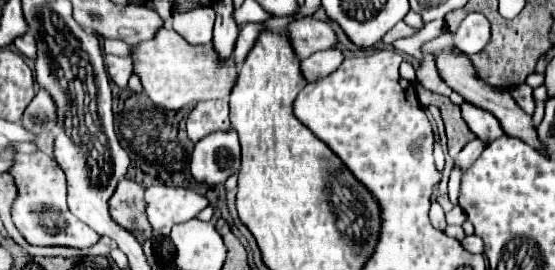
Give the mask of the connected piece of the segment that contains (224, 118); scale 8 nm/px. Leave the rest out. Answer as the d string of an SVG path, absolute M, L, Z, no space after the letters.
M201 101L195 105L195 109L187 117L187 135L193 143L203 139L209 133L215 131L229 131L229 103L219 101Z

